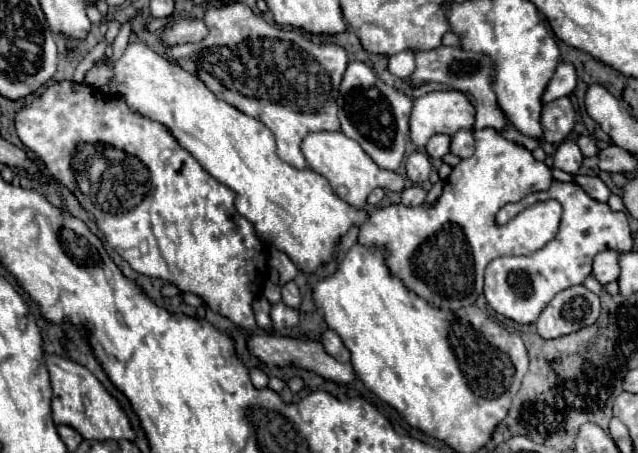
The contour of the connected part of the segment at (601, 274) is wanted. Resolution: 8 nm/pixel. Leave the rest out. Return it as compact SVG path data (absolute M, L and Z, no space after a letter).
M603 251L601 255L597 255L597 259L593 261L593 277L601 283L607 285L609 281L615 281L621 273L619 267L619 251Z

